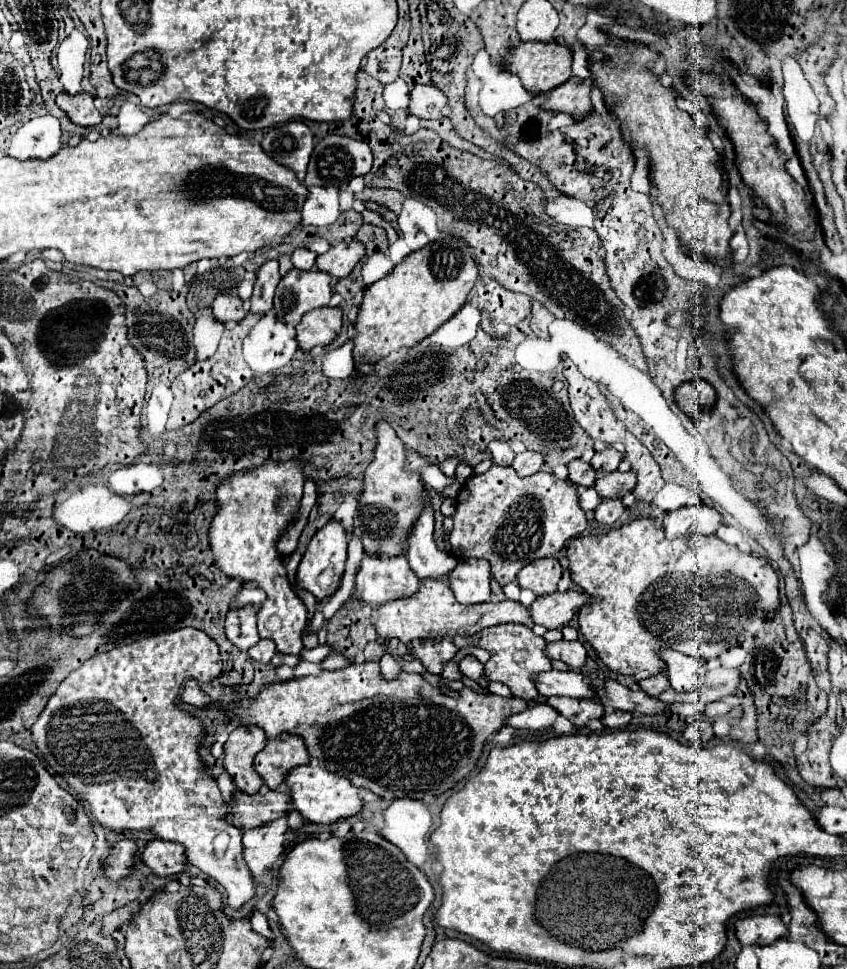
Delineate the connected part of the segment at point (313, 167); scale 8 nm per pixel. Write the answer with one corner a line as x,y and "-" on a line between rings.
332,134
332,136
326,136
324,140
320,140
316,144
316,148
312,152
312,158
310,158
310,164
308,164
308,174
306,174
304,184
306,186
334,186
334,188
342,188
352,178
368,174
370,168
372,168
372,152
366,146
366,142

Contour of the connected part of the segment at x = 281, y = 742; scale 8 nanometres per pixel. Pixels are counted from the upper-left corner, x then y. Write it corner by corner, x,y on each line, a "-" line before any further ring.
280,734
274,740
268,740
262,754
256,756
254,766
256,772
262,776
266,786
270,790
278,790
280,784
284,784
286,774
300,764
308,764
310,756
306,752
306,746
300,736

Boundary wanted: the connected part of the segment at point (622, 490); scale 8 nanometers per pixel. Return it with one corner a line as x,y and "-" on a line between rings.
610,472
596,480
596,492
600,498
622,498
626,492
632,492
636,486
634,472

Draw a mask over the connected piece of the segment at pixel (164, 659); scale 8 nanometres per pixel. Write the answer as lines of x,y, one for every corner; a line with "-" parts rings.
180,628
176,632
166,632
166,634
158,634
158,636
148,636
148,638
142,638
134,644
128,644
128,646
122,646
122,648
114,648
110,652
104,652
104,654
98,654
90,660
86,660
78,670
74,670
60,686
58,690
54,692
54,696
48,700
46,708
42,710
40,718
36,720
36,724
32,726
32,738
36,742
36,746
40,748
44,760
52,766
52,770
56,774
62,774
64,780
68,782
70,790
76,792
90,808
92,816
96,822
100,822
102,826
110,828
110,830
146,830
150,828
158,838
162,840
170,840
170,842
178,842
186,848
186,856
188,856
188,862
196,868
200,868
204,874
208,874
210,878
214,878
218,884
224,886
224,890
228,892
228,906
234,908
234,910
240,910
248,900
254,898
256,894
256,884
252,880
252,874
250,874
250,868
246,866
244,862
244,856
242,856
242,830
234,824
230,824
226,820
226,814
228,814
228,806
224,804
222,800
222,794
218,790
218,784
216,780
208,774
208,772
202,772
202,760
198,756
198,744
204,736
202,732
202,724
198,718
194,716
188,716
180,706
178,706
178,694
180,694
180,686
194,678
198,682
212,682
214,678
218,678
222,672
222,660
220,660
220,652
218,652
218,644
206,636
202,630
196,630
196,628

